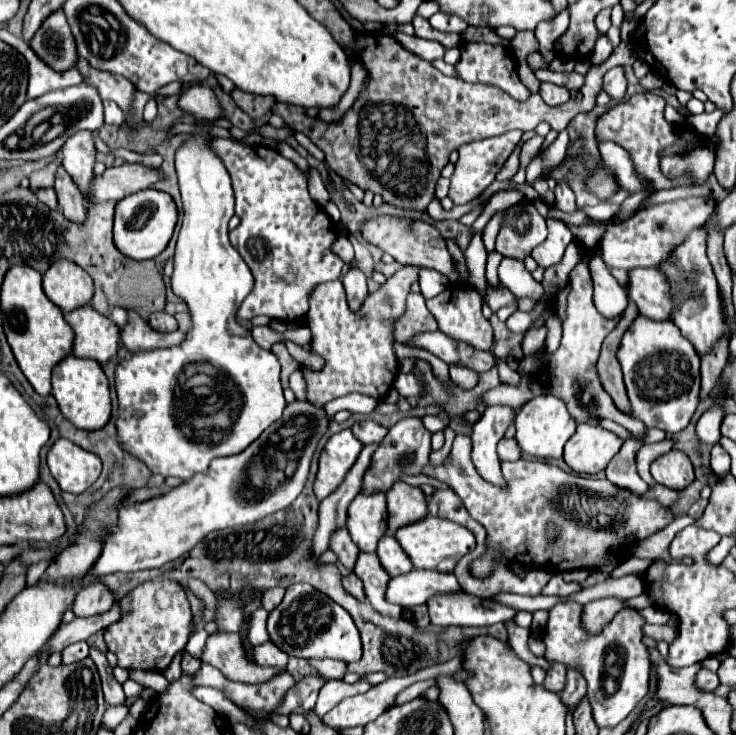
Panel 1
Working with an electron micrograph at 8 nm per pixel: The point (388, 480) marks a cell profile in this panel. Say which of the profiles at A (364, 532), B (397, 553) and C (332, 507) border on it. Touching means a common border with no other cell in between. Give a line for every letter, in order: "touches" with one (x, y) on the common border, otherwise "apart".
A: touches (372, 492)
B: apart
C: touches (368, 466)

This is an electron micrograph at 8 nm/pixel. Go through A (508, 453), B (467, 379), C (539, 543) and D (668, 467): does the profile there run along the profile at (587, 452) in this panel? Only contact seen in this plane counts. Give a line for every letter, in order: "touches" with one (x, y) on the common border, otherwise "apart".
A: apart
B: apart
C: touches (586, 475)
D: apart

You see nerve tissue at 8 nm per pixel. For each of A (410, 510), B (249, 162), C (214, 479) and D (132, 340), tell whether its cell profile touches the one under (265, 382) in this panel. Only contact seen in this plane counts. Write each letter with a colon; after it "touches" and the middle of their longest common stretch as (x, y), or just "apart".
A: apart
B: touches (248, 269)
C: touches (236, 453)
D: touches (160, 348)

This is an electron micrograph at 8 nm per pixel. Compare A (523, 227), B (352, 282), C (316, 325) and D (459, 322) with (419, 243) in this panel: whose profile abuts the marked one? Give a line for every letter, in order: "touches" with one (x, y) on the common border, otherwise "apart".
A: apart
B: apart
C: touches (412, 265)
D: touches (457, 284)

